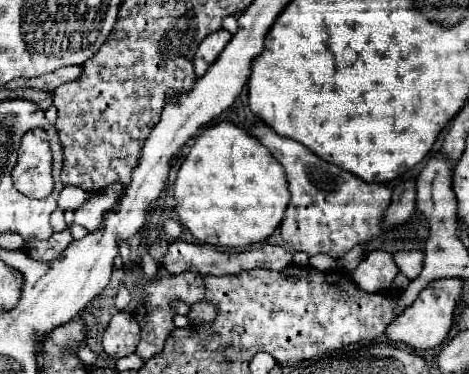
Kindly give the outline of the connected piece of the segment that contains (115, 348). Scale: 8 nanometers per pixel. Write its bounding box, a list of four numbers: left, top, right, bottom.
[102,312,140,358]

